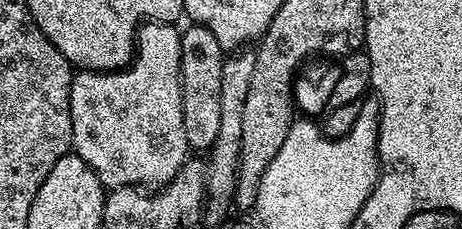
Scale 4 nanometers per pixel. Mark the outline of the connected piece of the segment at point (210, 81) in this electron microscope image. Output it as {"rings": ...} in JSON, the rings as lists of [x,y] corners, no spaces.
{"rings":[[[189,25],[181,31],[183,129],[194,152],[208,152],[215,145],[215,137],[219,137],[219,88],[226,54],[219,41],[215,41],[215,33],[211,33],[211,29]]]}

